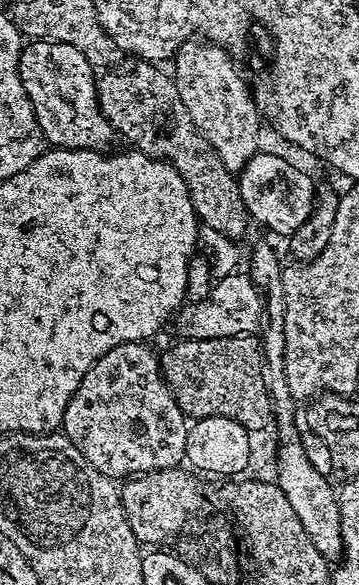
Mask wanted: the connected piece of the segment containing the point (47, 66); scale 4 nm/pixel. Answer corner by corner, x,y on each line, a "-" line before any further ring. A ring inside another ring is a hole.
31,40
18,56
20,83
30,100
36,123
51,146
60,149
111,148
112,130
98,106
96,69
68,43

